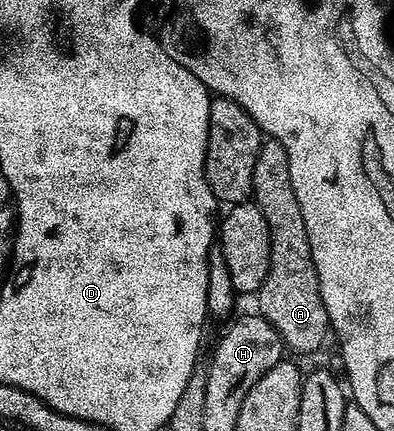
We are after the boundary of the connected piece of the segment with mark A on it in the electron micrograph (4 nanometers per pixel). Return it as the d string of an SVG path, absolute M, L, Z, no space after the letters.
M267 137L256 156L256 168L252 172L254 192L252 201L260 208L264 220L268 220L270 233L270 267L264 284L256 295L257 313L276 328L282 338L282 345L287 351L295 350L298 354L310 354L331 333L330 317L324 308L324 300L320 296L320 280L316 272L316 264L312 260L312 252L308 244L308 228L304 228L304 216L300 212L300 204L296 200L296 192L292 192L292 176L288 172L288 152L284 152L284 144Z

